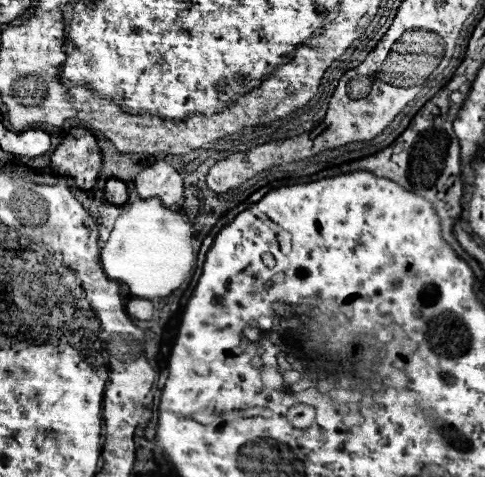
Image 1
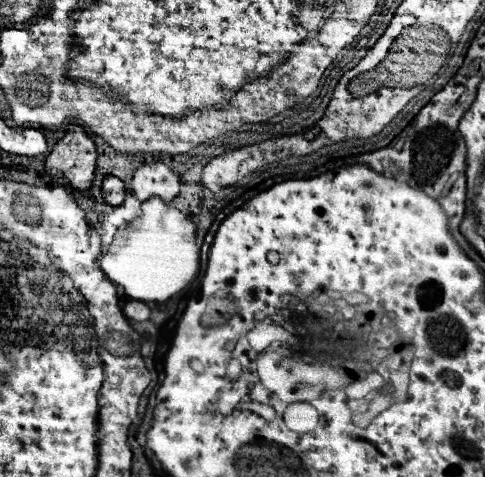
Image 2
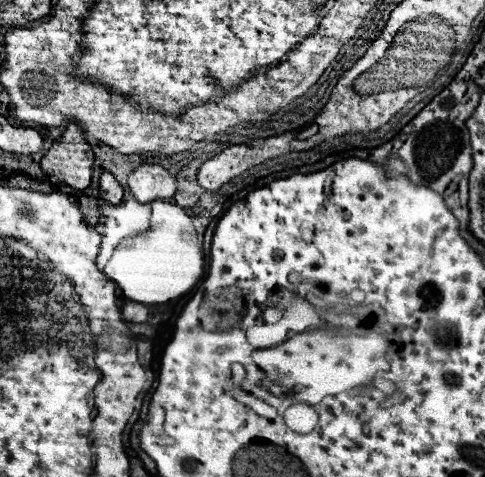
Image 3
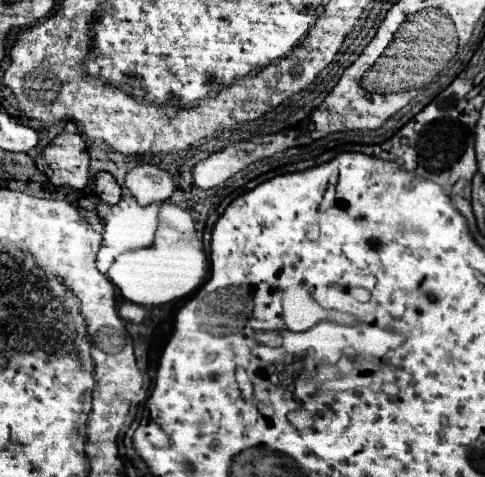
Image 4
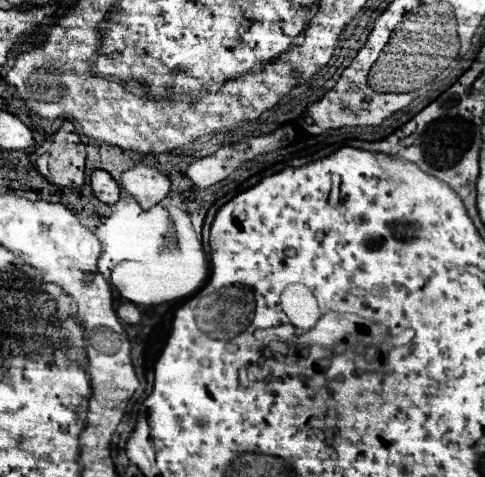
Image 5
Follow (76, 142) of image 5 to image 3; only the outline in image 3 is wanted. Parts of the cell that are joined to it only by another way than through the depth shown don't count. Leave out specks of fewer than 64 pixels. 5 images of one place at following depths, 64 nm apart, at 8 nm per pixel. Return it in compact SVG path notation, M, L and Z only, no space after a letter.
M70 124L40 164L52 182L66 182L76 190L84 190L92 178L94 152L86 142L82 128Z

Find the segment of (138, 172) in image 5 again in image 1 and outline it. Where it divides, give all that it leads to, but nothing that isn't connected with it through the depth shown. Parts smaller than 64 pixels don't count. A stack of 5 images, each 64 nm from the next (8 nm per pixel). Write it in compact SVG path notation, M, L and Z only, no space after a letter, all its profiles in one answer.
M160 160L138 174L136 192L140 198L160 198L164 206L174 206L184 194L184 180L174 166Z

